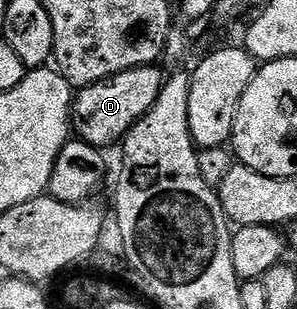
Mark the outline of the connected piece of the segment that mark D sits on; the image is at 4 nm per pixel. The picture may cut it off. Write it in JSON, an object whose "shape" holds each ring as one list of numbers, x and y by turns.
{"shape":[[156,65,135,68,117,73,107,80,82,87,74,97,71,126,76,137,100,150,117,145,129,130,149,111,151,104,159,100,159,92,166,80,164,73,157,71]]}

